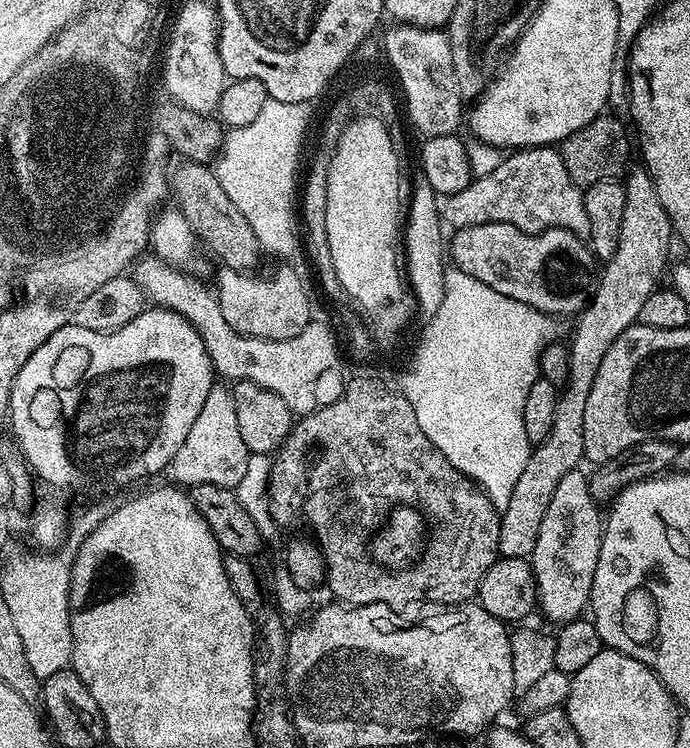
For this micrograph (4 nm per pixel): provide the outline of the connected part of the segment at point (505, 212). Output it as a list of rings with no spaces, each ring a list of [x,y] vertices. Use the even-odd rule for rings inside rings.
[[[552,146],[521,148],[505,155],[498,170],[475,177],[466,190],[458,190],[458,194],[443,201],[442,219],[448,226],[502,222],[518,226],[518,230],[523,232],[565,228],[581,238],[587,237],[590,230],[584,193],[572,181],[570,174],[566,174],[560,153]]]

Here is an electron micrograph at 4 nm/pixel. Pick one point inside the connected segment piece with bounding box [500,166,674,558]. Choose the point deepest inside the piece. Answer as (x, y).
(624, 282)

